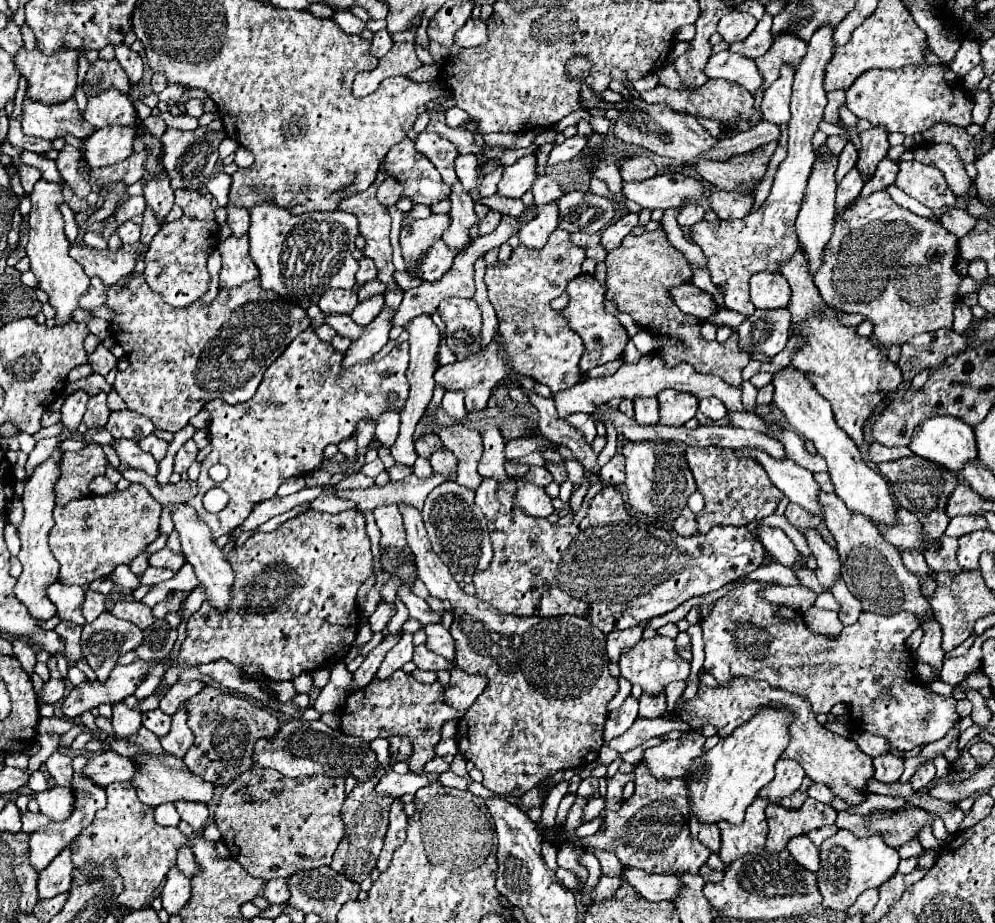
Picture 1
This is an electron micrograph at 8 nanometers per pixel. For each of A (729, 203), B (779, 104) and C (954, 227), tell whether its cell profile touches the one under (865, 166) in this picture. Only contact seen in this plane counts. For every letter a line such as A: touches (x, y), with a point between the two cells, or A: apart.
A: apart
B: apart
C: apart

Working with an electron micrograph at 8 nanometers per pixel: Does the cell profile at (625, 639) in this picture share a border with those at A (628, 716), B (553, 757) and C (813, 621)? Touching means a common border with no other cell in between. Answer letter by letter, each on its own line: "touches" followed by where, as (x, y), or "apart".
A: apart
B: touches (606, 649)
C: apart

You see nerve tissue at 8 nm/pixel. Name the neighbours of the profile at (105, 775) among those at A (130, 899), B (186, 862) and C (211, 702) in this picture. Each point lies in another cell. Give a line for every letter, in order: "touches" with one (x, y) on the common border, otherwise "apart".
A: touches (117, 781)
B: apart
C: apart

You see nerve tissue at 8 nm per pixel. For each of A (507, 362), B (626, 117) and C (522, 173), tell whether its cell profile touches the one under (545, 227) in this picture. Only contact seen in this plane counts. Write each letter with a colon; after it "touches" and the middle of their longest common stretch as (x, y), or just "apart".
A: touches (540, 247)
B: apart
C: apart

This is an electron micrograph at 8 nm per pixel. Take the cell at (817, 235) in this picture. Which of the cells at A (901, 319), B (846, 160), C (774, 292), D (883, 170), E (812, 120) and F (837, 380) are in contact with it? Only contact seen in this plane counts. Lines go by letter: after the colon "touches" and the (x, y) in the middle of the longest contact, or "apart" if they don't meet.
A: touches (825, 244)
B: touches (836, 168)
C: apart
D: apart
E: touches (802, 199)
F: touches (806, 258)

